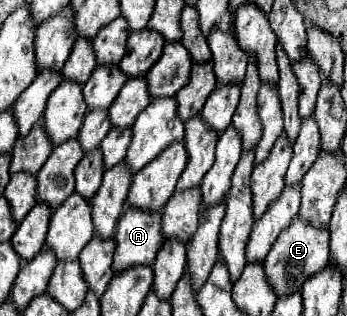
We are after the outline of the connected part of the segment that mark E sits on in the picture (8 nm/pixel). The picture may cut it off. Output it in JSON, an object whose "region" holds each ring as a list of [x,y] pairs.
{"region":[[[298,215],[294,217],[292,225],[286,231],[282,231],[282,235],[272,245],[268,257],[264,259],[266,281],[274,289],[278,299],[282,295],[292,295],[292,293],[300,291],[302,283],[310,275],[316,275],[318,271],[322,271],[328,265],[328,243],[330,243],[328,241],[328,231],[318,231],[318,229],[302,223],[298,219]]]}

